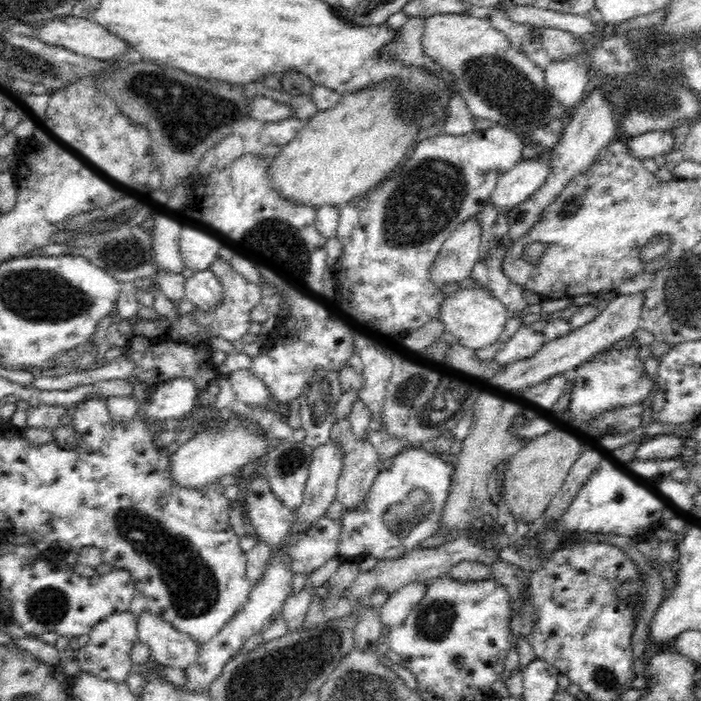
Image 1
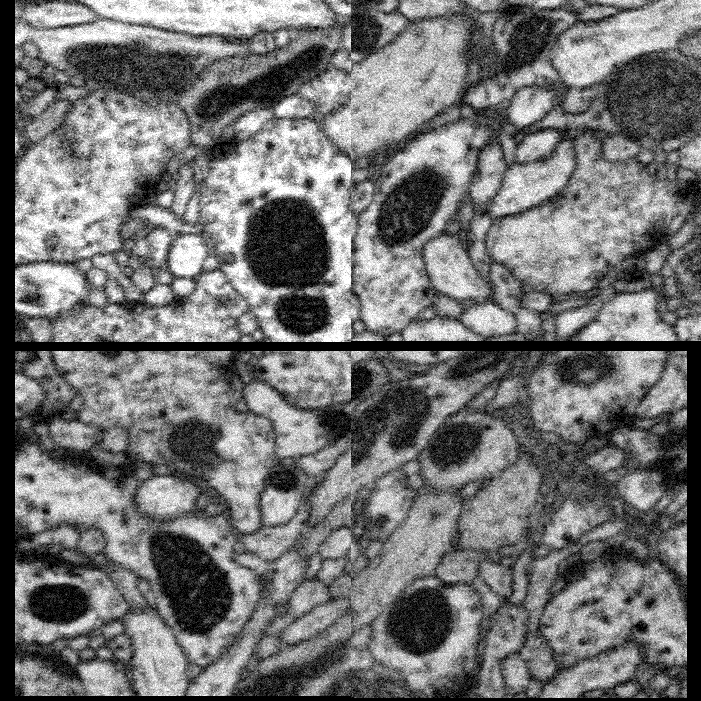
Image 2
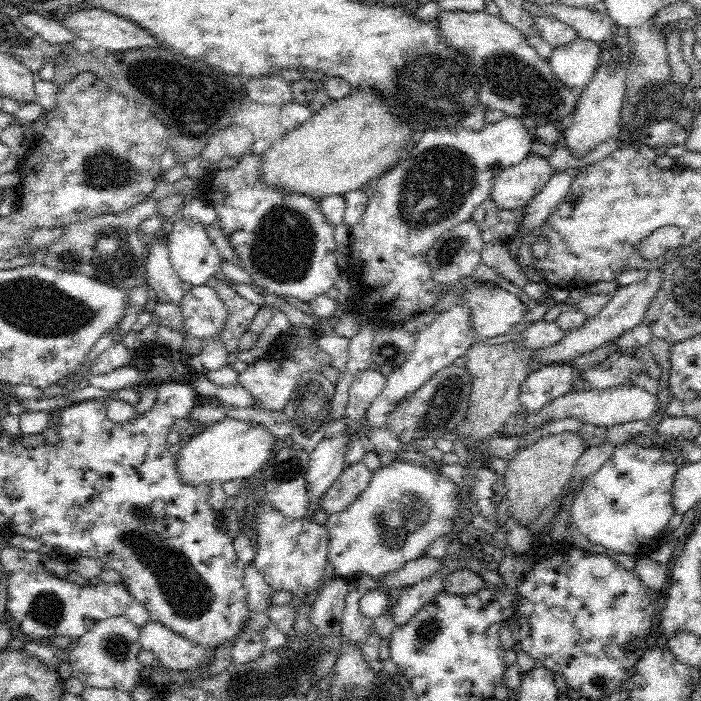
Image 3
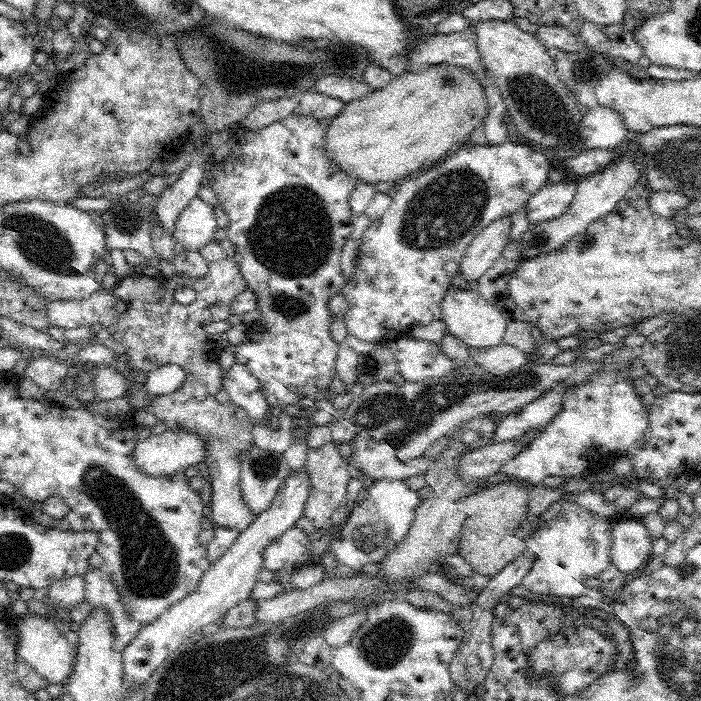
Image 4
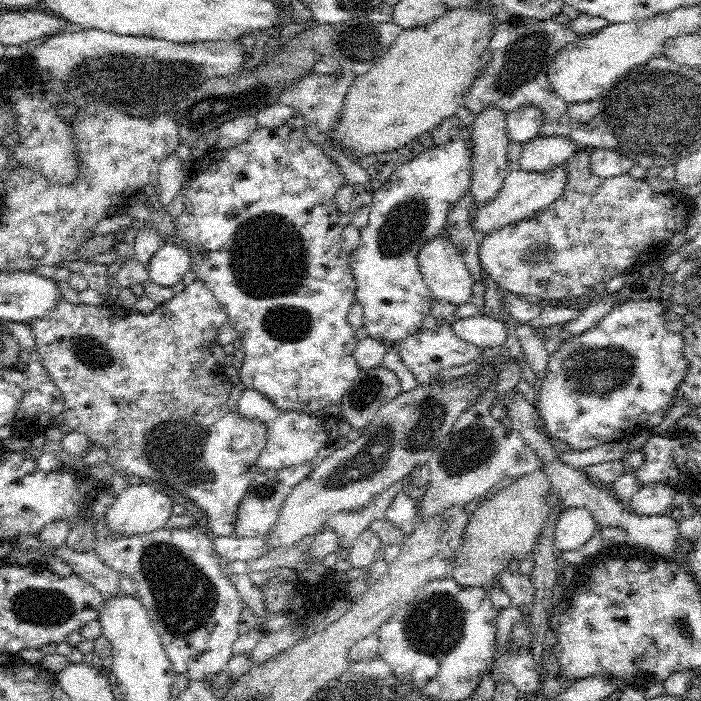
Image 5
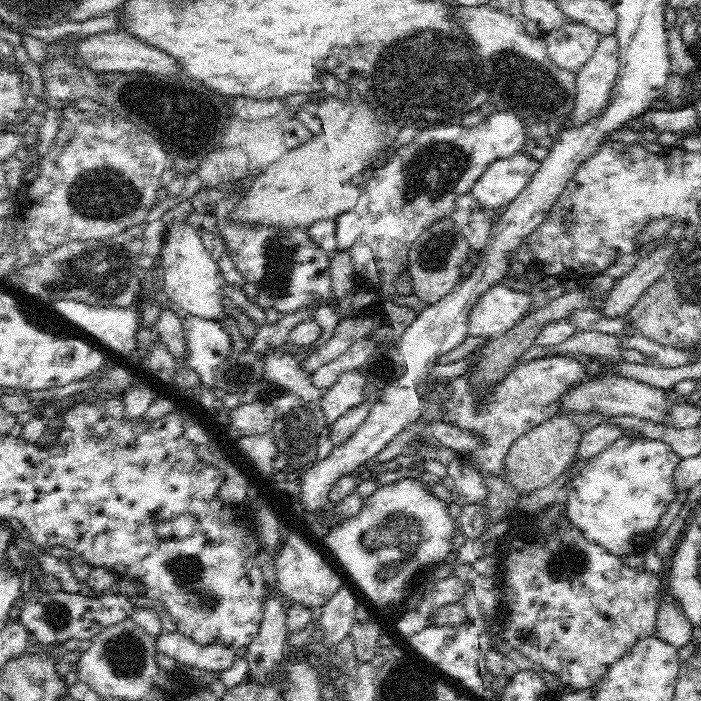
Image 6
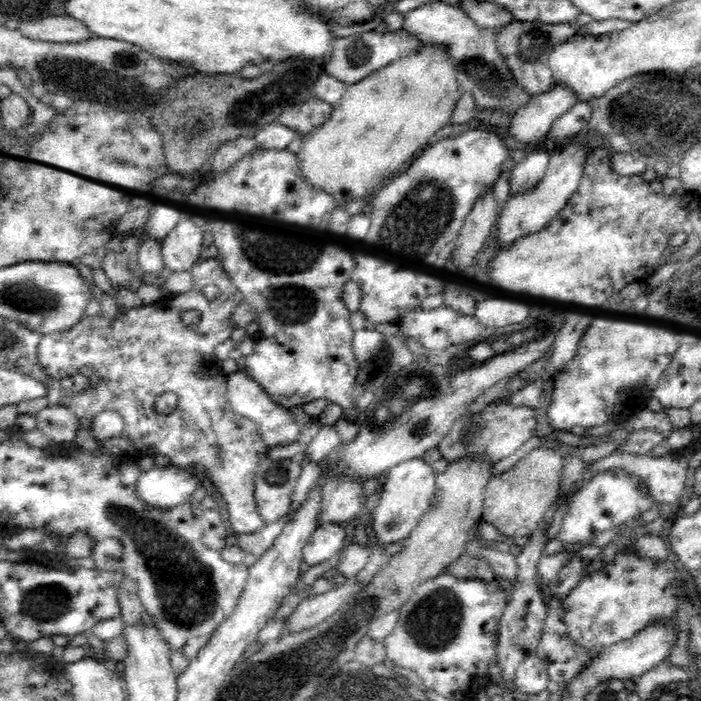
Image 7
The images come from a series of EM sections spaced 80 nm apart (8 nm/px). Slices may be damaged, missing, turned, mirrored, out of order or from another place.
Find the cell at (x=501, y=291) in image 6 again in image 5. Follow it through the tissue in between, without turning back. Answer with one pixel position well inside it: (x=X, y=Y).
(x=445, y=272)

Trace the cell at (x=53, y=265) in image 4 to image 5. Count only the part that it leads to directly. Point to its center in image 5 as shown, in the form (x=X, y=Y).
(x=11, y=296)

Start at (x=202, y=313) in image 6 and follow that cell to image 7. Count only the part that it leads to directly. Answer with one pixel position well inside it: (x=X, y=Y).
(x=181, y=249)

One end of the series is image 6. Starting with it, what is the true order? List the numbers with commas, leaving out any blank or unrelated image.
6, 3, 1, 4, 7, 2, 5

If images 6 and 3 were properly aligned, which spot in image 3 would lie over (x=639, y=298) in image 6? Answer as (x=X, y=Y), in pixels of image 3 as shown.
(x=645, y=308)

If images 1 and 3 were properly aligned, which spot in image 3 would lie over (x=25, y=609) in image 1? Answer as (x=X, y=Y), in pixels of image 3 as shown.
(x=22, y=613)

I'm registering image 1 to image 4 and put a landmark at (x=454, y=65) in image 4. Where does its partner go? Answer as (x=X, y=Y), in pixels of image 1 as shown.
(x=399, y=64)

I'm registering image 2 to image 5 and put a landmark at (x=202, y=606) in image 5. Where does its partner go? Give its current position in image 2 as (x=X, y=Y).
(x=216, y=600)

